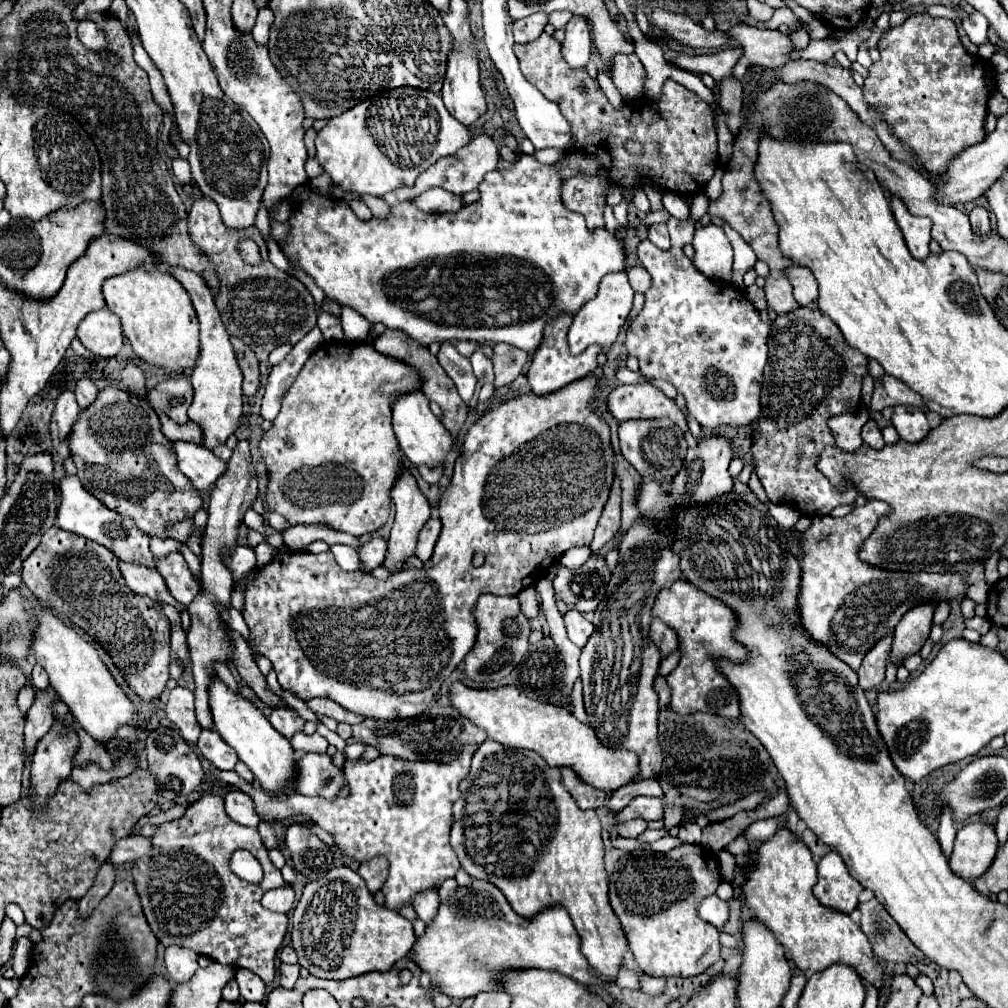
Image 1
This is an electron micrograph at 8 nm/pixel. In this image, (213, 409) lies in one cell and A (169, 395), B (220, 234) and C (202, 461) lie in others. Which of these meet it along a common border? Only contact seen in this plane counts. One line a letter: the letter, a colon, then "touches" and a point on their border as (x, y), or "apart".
A: touches (192, 397)
B: touches (220, 317)
C: touches (206, 448)

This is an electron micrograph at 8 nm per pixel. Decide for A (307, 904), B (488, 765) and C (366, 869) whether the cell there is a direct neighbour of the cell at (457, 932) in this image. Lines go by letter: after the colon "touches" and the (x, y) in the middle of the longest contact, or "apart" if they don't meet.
A: touches (411, 947)
B: touches (538, 913)
C: apart

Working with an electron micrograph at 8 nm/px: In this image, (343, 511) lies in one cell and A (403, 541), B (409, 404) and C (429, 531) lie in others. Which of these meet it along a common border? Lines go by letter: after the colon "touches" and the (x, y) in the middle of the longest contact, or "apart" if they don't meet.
A: touches (395, 482)
B: touches (391, 421)
C: apart

